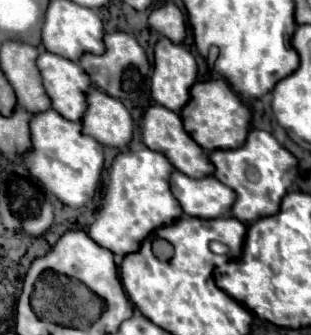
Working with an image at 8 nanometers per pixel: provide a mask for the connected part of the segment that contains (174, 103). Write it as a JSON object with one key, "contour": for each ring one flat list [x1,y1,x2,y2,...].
{"contour":[[161,38,155,46,151,94,161,106,181,112,189,102,189,90,197,80,197,62,183,46]]}

